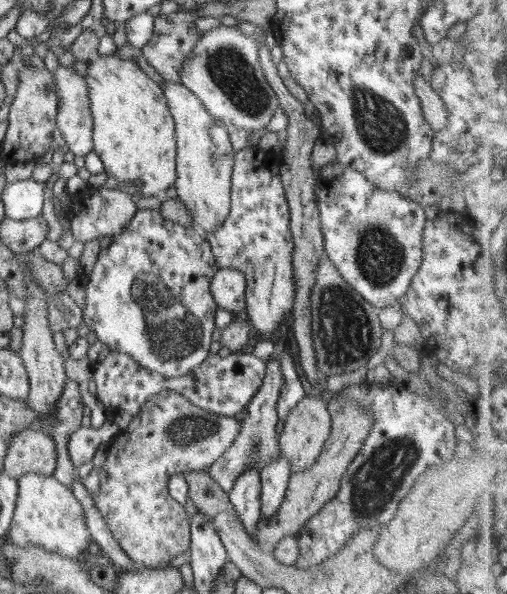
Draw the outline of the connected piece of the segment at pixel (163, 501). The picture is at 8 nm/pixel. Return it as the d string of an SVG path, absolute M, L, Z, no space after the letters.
M162 389L149 398L125 429L119 430L106 446L107 459L99 471L100 489L92 495L94 506L111 530L120 548L140 567L158 569L167 566L178 554L188 553L191 548L191 522L180 503L171 499L168 490L170 476L186 472L209 472L210 466L223 456L236 436L240 435L241 421L236 417L209 414L184 396Z

